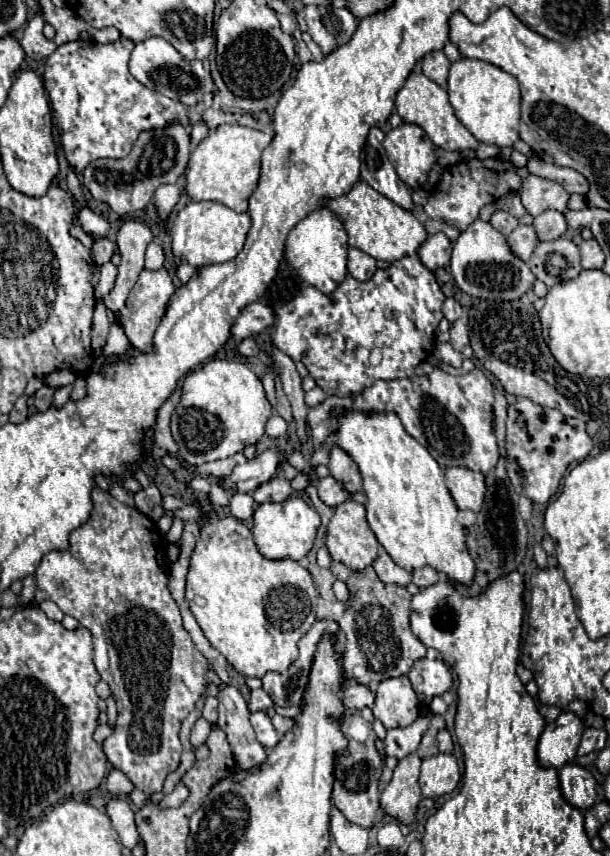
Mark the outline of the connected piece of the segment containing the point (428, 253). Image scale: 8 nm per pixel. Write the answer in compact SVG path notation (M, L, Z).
M443 232L429 236L419 248L419 258L429 270L437 270L441 266L447 266L449 256L451 256L451 242Z

